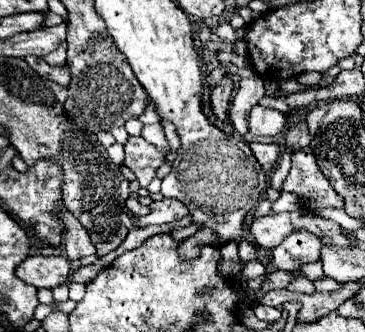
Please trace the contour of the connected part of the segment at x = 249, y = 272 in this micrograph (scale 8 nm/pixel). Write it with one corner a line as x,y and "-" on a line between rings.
259,260
247,262
247,264
243,266
243,270
241,270
241,276
243,276
243,278
247,278
247,280
257,278
257,276
261,276
261,274
265,274
265,266
263,266

